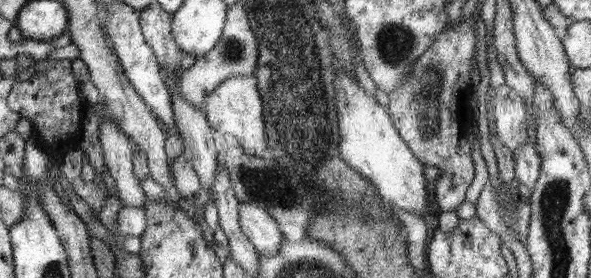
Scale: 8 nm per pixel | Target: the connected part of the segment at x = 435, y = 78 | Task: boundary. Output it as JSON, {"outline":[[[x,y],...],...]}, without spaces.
{"outline":[[[461,19],[455,26],[449,25],[443,34],[439,34],[425,50],[425,54],[417,57],[412,69],[406,74],[402,85],[399,85],[389,97],[388,113],[393,124],[399,131],[400,137],[407,143],[415,158],[425,167],[435,166],[441,170],[441,175],[434,181],[435,202],[441,211],[455,211],[466,199],[465,192],[474,180],[475,169],[471,157],[471,147],[468,135],[472,132],[473,112],[471,112],[471,98],[473,98],[473,86],[471,85],[471,70],[473,53],[477,43],[478,32],[476,27],[469,26],[465,19]]]}

